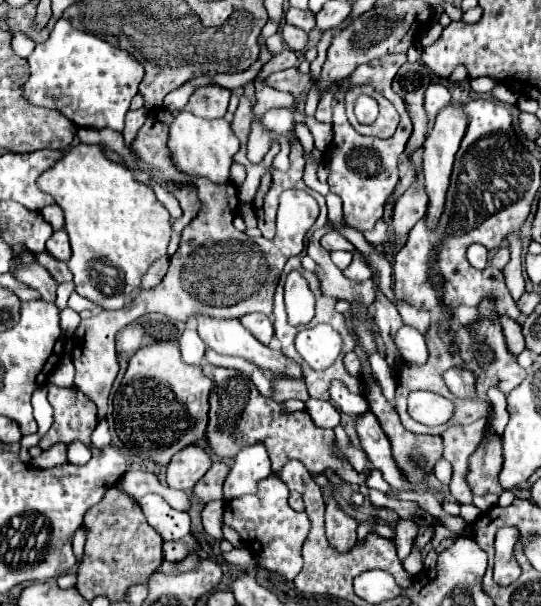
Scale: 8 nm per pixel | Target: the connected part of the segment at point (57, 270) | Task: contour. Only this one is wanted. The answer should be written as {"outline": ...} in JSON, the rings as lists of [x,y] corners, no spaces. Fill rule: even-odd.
{"outline":[[[46,251],[44,253],[40,253],[40,255],[36,255],[36,261],[56,279],[56,283],[64,283],[64,281],[72,281],[72,273],[68,271],[68,267],[66,267],[66,263],[64,261],[56,261],[56,259],[52,259]]]}

